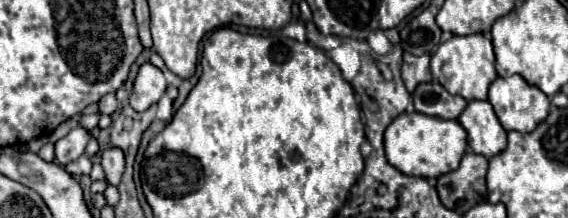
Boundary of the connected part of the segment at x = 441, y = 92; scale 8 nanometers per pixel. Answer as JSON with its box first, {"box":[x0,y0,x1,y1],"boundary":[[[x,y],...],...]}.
{"box":[412,81,468,119],"boundary":[[[438,81],[418,85],[412,93],[414,107],[420,113],[442,117],[442,119],[458,119],[466,109],[468,101],[460,95],[450,95]]]}

